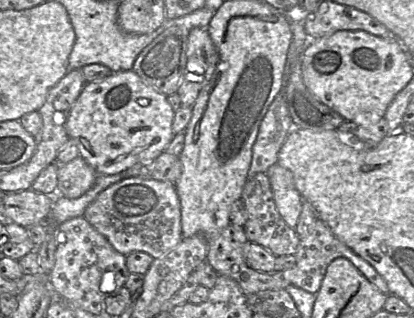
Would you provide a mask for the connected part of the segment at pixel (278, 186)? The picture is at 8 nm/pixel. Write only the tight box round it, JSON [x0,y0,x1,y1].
[265,163,303,228]

